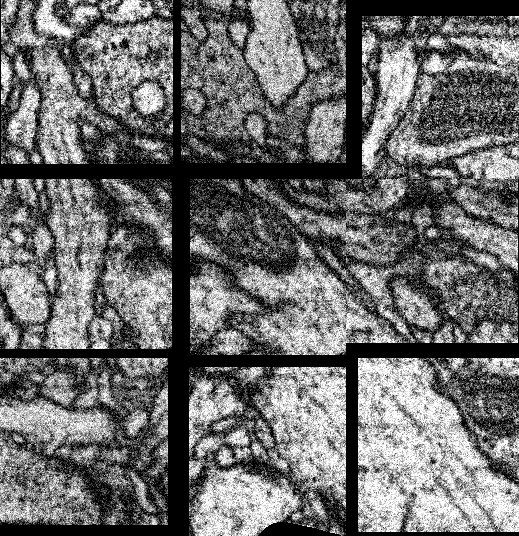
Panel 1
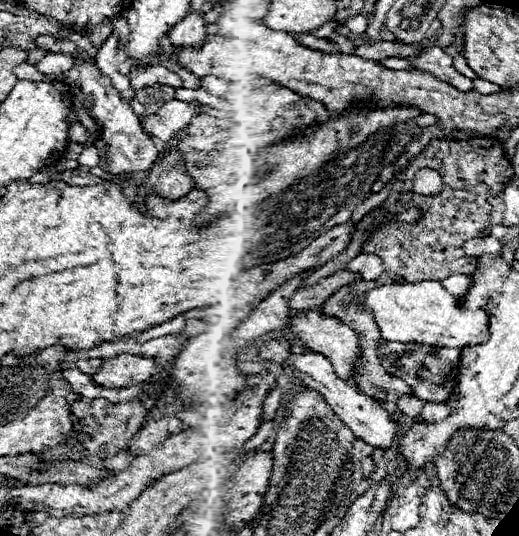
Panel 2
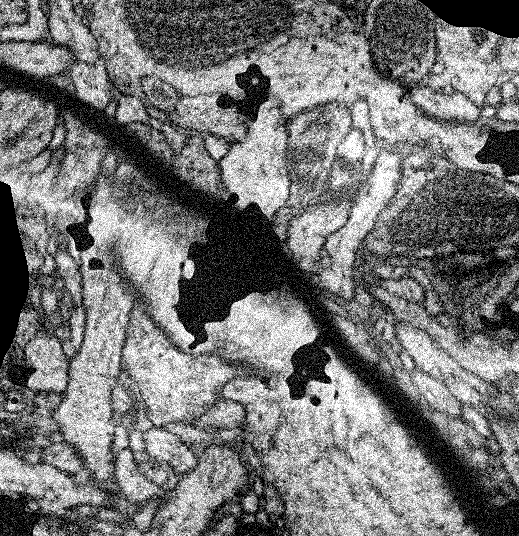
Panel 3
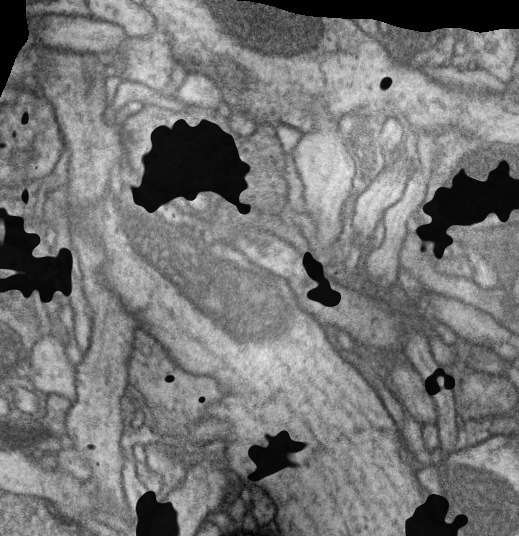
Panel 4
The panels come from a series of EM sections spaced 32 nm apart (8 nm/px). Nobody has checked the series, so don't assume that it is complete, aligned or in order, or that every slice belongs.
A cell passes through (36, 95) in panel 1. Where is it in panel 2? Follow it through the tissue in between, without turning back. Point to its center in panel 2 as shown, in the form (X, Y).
(437, 63)

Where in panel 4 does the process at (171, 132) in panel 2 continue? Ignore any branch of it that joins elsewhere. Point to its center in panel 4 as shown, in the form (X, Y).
(158, 459)

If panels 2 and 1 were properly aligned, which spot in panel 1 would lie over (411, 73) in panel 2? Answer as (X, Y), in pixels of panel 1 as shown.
(41, 155)

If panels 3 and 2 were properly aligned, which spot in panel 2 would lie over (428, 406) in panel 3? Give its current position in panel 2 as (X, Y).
(139, 425)

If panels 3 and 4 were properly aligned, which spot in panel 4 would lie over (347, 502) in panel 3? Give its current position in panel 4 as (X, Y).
(333, 495)

